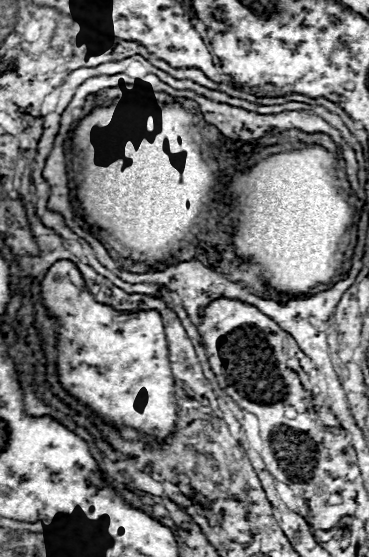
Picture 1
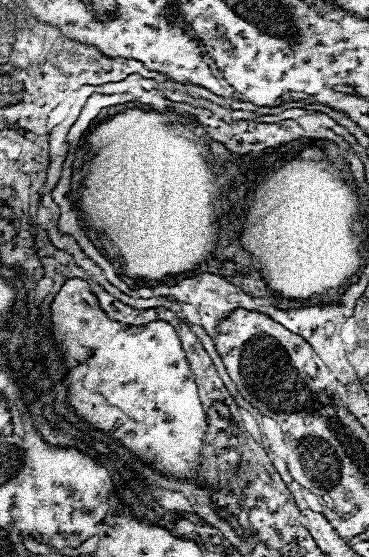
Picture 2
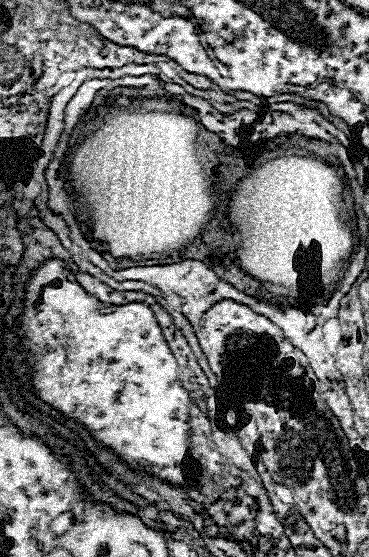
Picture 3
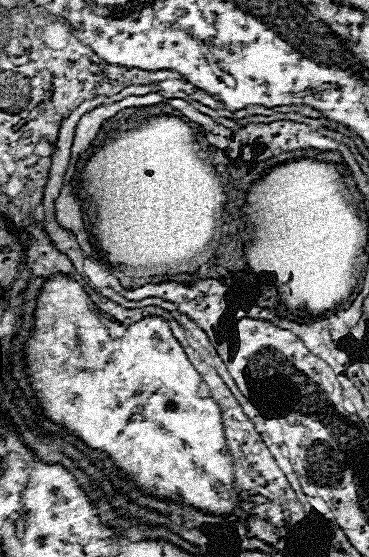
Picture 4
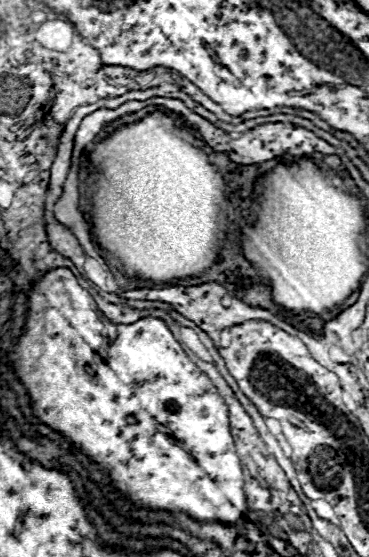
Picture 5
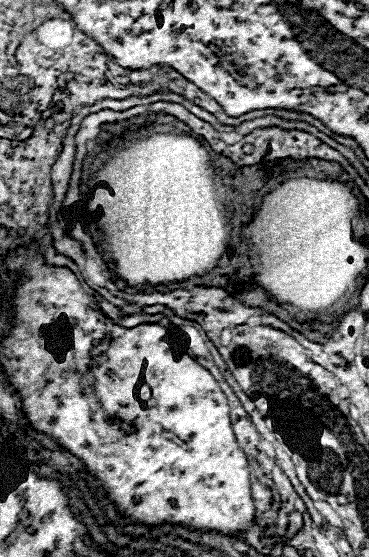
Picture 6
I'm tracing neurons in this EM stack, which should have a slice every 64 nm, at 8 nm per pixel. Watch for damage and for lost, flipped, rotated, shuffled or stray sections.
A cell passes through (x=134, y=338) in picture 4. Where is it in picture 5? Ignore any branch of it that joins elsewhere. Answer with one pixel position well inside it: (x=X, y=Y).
(x=114, y=408)

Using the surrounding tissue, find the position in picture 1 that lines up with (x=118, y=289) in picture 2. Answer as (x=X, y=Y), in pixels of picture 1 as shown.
(x=106, y=272)

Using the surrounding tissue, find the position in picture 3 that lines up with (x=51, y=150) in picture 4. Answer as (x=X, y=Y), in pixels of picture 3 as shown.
(x=44, y=127)

